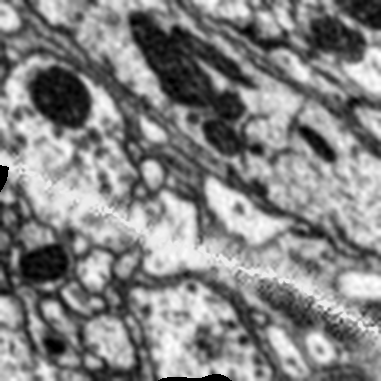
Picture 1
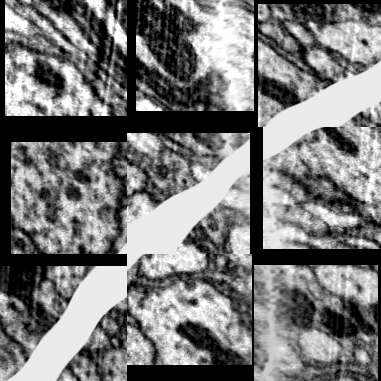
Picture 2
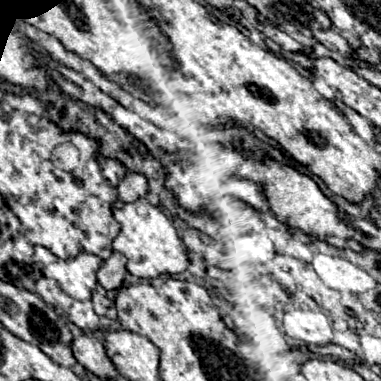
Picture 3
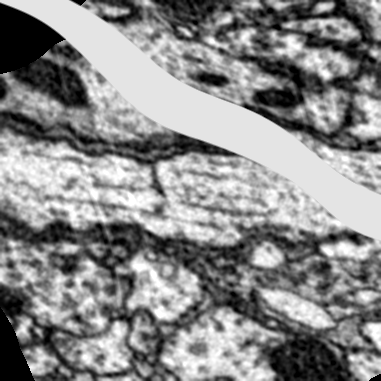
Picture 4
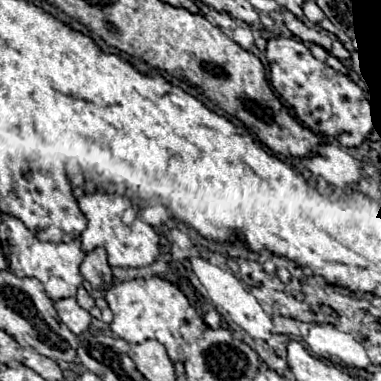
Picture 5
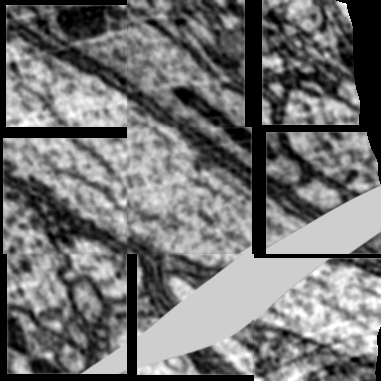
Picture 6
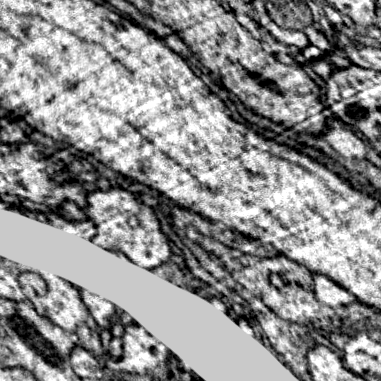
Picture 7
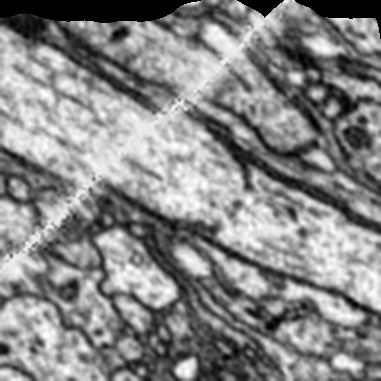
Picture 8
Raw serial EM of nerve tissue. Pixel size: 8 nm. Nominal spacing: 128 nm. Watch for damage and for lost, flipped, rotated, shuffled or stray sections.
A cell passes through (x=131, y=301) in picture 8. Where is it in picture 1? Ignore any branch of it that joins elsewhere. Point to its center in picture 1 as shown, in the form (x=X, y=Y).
(x=126, y=265)

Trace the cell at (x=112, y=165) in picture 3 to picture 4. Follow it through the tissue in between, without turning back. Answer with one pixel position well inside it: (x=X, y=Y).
(x=100, y=249)

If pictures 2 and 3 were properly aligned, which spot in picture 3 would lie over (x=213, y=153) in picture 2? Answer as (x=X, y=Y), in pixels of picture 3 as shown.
(x=214, y=140)

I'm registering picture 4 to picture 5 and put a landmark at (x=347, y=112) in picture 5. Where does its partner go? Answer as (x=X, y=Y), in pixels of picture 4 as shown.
(x=349, y=59)

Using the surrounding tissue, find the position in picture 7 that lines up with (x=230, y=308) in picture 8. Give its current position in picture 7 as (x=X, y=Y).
(x=219, y=268)

